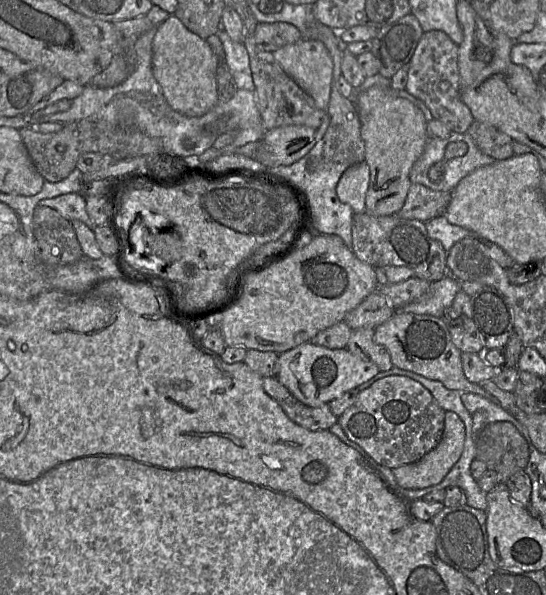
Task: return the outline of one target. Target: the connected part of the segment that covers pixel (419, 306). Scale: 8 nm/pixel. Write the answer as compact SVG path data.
M447 275L439 281L431 282L426 297L421 297L416 302L412 302L396 310L403 313L442 318L444 311L452 306L459 290L461 290L460 282Z

